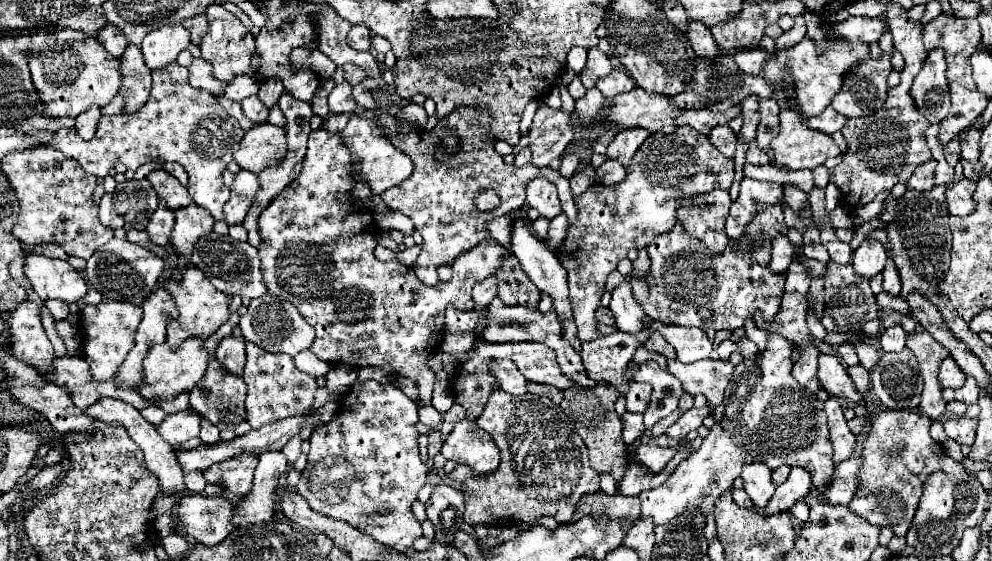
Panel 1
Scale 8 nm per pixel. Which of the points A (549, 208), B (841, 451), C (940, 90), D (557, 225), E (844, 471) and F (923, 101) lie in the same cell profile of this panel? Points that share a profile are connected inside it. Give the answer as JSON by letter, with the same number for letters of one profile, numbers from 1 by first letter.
{"A":1,"B":2,"C":3,"D":4,"E":5,"F":3}

